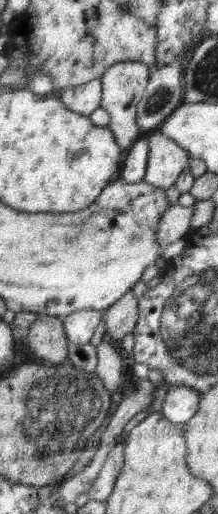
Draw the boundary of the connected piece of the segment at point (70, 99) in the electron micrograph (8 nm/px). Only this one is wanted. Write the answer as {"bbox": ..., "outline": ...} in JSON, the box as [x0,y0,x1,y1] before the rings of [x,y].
{"bbox":[59,79,102,116],"outline":[[[99,79],[92,82],[65,88],[59,100],[69,111],[89,116],[101,107],[102,83]]]}

